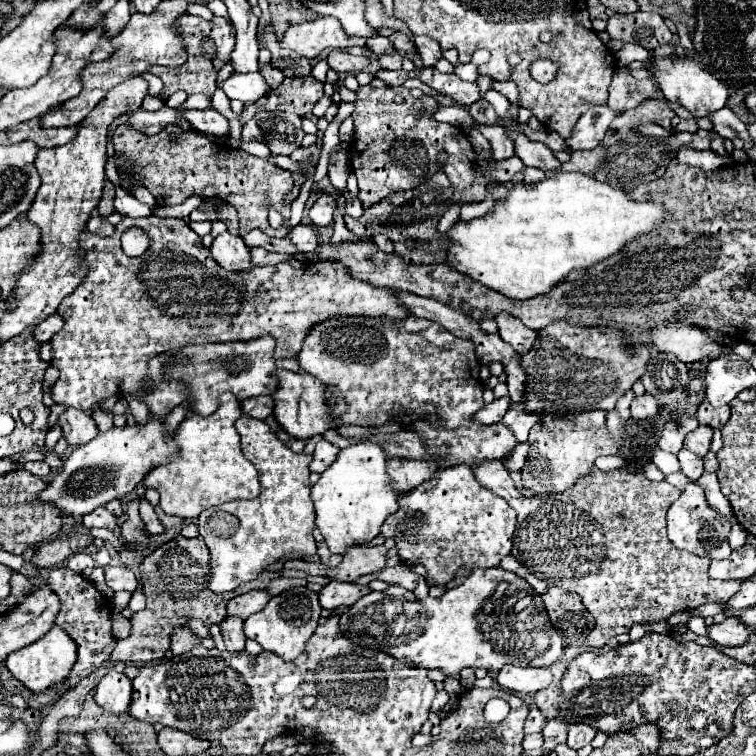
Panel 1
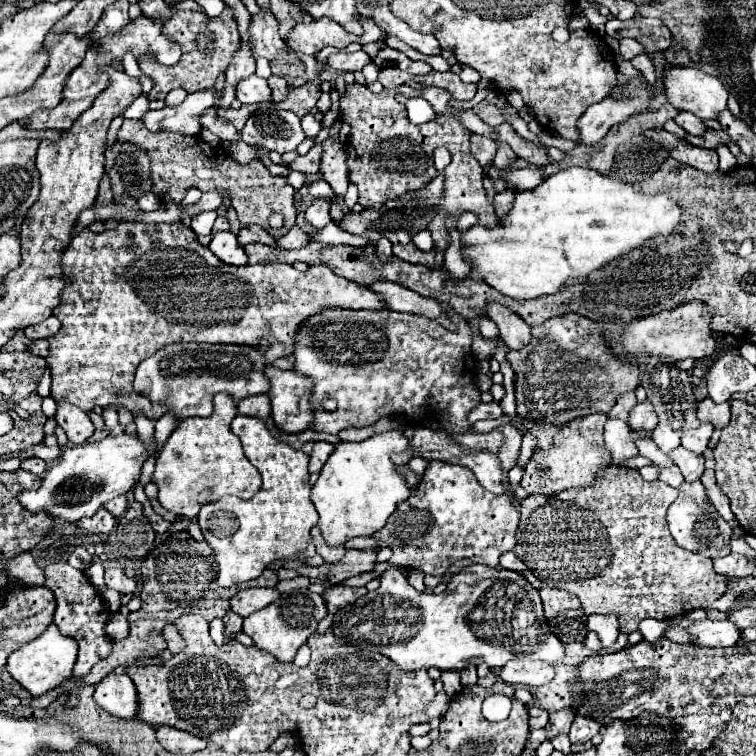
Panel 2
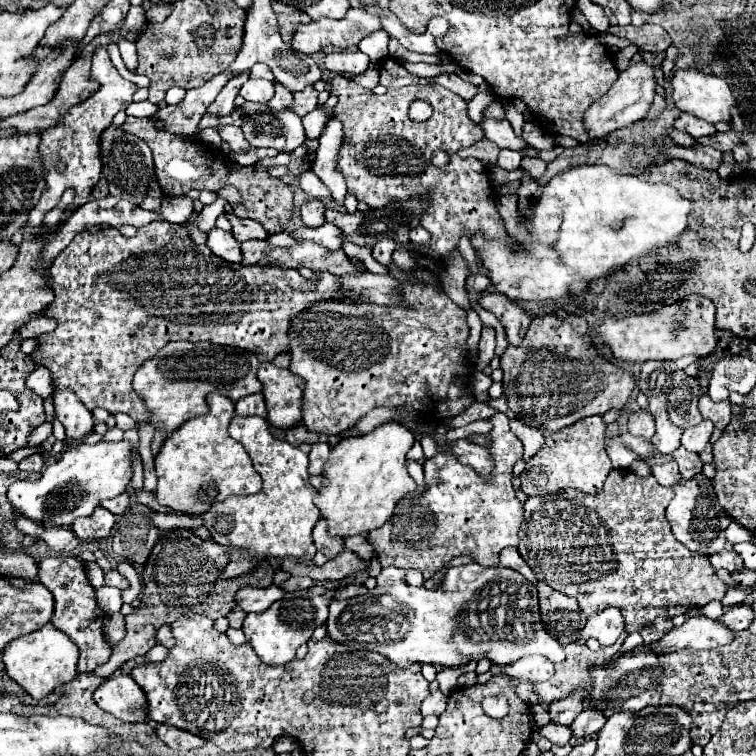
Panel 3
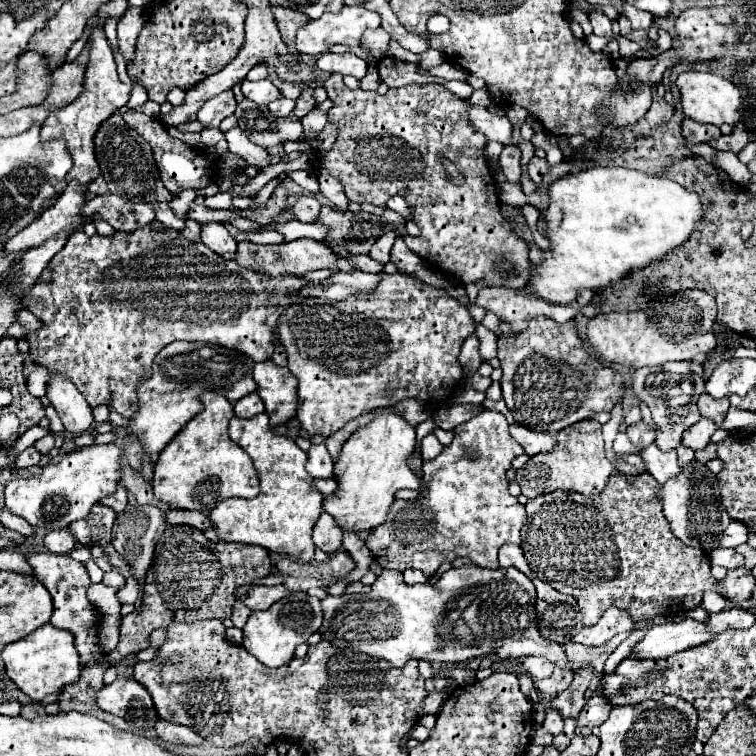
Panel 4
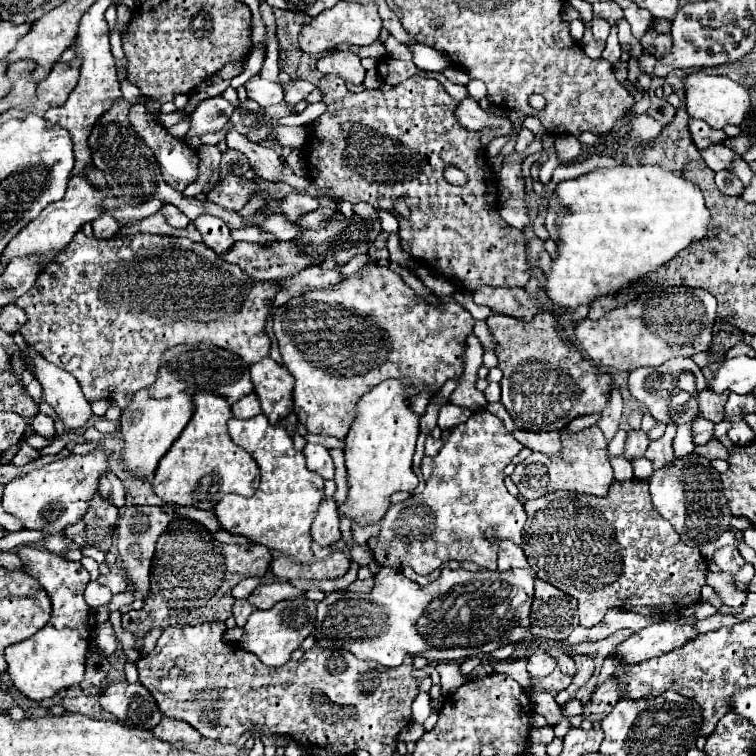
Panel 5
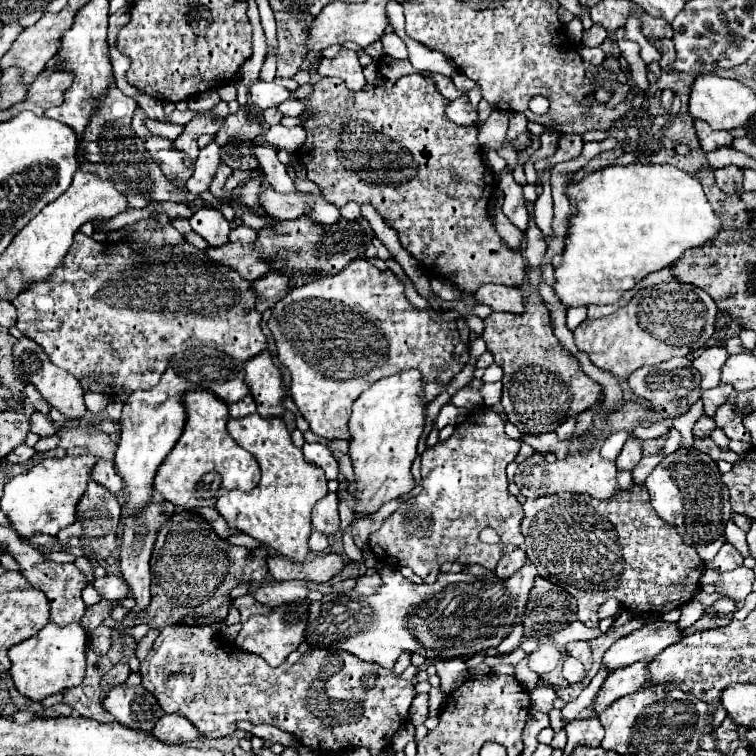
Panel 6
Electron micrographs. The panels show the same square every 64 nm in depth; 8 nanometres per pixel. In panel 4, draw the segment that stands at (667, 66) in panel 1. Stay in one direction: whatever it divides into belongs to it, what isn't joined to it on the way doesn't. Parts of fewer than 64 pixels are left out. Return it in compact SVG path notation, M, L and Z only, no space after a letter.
M682 72L676 78L676 88L680 90L680 102L682 102L682 110L688 118L696 120L696 122L706 122L706 124L714 124L720 126L724 122L728 122L730 126L734 126L740 120L740 112L738 106L742 102L742 94L740 90L726 78L710 74L710 72Z

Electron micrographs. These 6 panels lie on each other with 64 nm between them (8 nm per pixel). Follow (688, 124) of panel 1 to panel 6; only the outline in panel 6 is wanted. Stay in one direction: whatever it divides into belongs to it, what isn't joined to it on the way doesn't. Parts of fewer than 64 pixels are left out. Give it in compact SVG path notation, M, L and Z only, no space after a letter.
M694 120L694 128L696 128L696 136L698 136L704 152L712 152L720 146L728 146L730 140L732 140L730 132L716 132L702 120Z

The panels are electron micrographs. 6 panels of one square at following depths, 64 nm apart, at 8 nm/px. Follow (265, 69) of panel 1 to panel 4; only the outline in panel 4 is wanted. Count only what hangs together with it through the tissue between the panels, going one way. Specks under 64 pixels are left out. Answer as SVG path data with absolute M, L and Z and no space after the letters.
M280 96L278 100L274 100L274 102L268 104L268 110L274 112L276 116L280 116L280 114L290 114L292 108L294 108L294 100L290 100L290 98L286 98L286 96Z

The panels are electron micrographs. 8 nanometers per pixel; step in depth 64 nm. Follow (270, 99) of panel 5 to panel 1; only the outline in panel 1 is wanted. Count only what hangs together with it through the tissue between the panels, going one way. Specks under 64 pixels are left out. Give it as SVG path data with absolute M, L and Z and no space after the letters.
M234 72L226 80L218 82L218 88L222 88L230 100L240 100L244 104L256 102L260 96L268 92L268 84L258 72L248 72L248 74Z

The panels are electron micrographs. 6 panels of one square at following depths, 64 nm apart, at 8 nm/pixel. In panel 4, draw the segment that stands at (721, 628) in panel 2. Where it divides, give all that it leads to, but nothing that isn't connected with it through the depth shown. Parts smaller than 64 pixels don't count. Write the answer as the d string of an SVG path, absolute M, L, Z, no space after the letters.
M686 618L682 622L670 622L670 624L660 624L660 626L650 628L644 640L634 646L632 654L642 656L642 660L666 658L680 650L688 650L700 644L706 644L714 638L716 634L708 632L704 622Z

